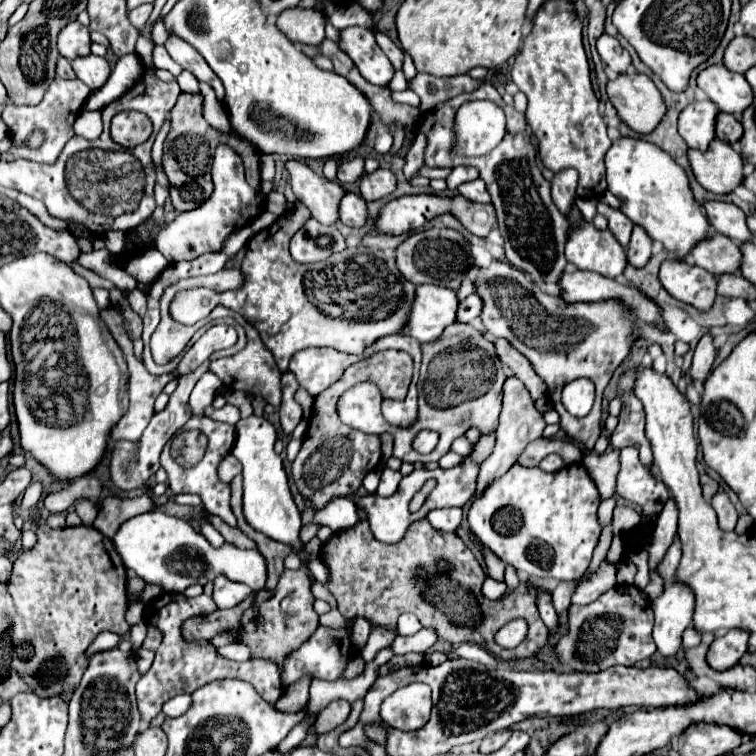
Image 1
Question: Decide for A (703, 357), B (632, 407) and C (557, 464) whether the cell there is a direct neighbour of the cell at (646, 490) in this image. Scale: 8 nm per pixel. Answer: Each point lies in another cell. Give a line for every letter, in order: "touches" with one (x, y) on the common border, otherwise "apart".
A: apart
B: touches (638, 454)
C: apart

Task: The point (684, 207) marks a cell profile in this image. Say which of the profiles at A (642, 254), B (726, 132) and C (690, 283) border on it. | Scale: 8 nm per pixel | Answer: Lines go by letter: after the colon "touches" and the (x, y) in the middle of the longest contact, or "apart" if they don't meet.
A: touches (645, 232)
B: apart
C: touches (677, 258)

